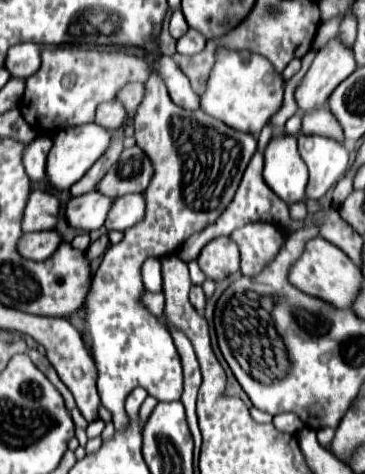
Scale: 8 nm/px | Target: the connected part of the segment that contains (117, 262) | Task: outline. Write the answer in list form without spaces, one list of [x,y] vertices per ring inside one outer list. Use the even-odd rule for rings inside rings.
[[[154,75],[146,83],[146,95],[140,103],[136,117],[134,117],[134,129],[136,129],[136,143],[144,149],[144,153],[150,157],[154,165],[154,177],[144,191],[146,197],[146,217],[142,223],[130,227],[124,231],[124,239],[118,245],[110,245],[102,257],[102,265],[98,267],[90,293],[84,303],[84,331],[82,335],[90,341],[90,351],[98,369],[98,395],[102,405],[112,413],[112,421],[116,431],[124,429],[128,425],[129,417],[125,411],[125,399],[132,389],[144,387],[148,395],[164,401],[178,401],[182,397],[184,389],[184,375],[182,375],[182,363],[178,357],[178,351],[174,347],[174,341],[170,337],[170,331],[166,325],[154,317],[142,303],[144,285],[142,285],[142,263],[148,257],[166,257],[170,253],[176,253],[182,243],[196,231],[202,231],[206,225],[214,223],[220,213],[228,207],[232,201],[240,179],[244,175],[244,169],[250,161],[250,157],[256,153],[256,137],[250,133],[236,131],[228,127],[226,123],[206,115],[202,109],[198,111],[186,111],[172,103],[168,97],[168,91],[164,83]]]

